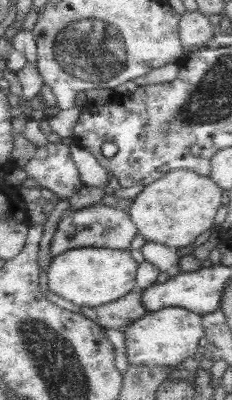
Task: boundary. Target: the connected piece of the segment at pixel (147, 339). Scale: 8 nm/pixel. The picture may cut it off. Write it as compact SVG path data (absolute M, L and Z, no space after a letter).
M174 307L149 311L132 325L122 329L126 338L126 356L129 364L176 367L198 353L198 343L206 335L206 326L202 316L189 309Z

